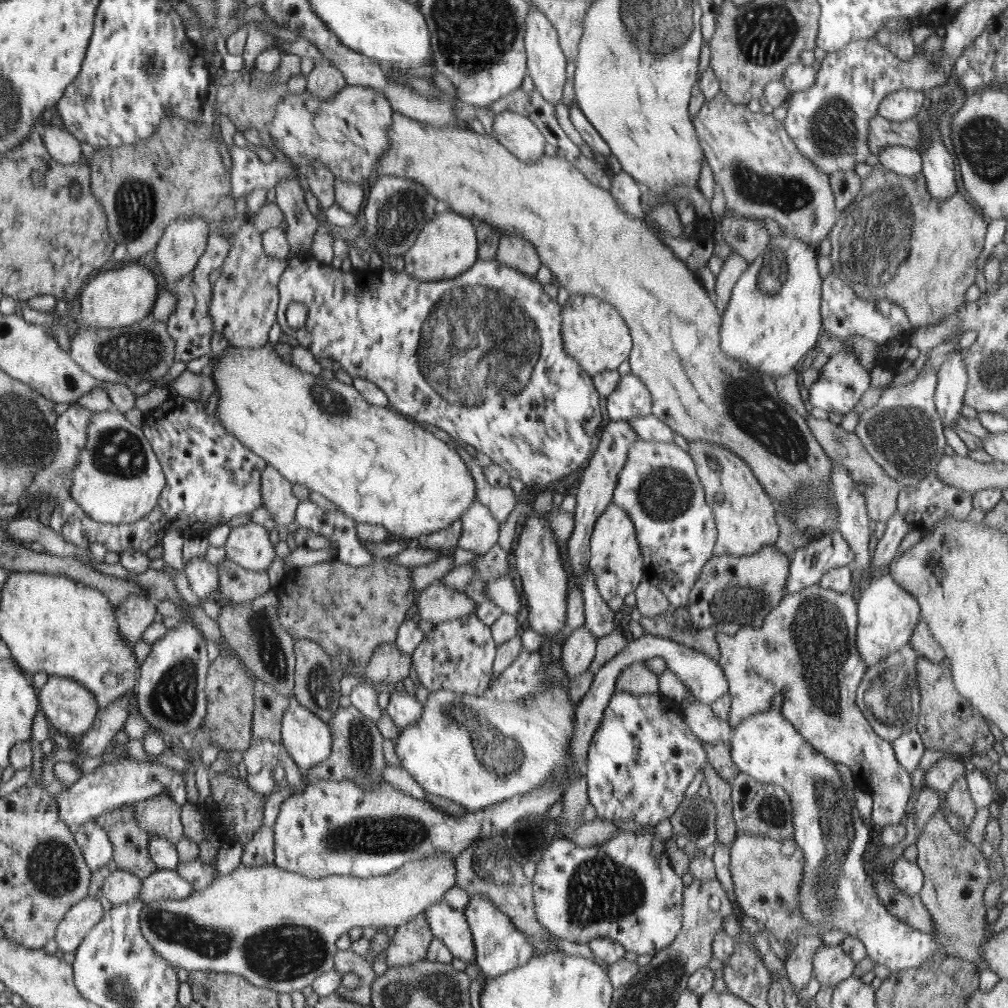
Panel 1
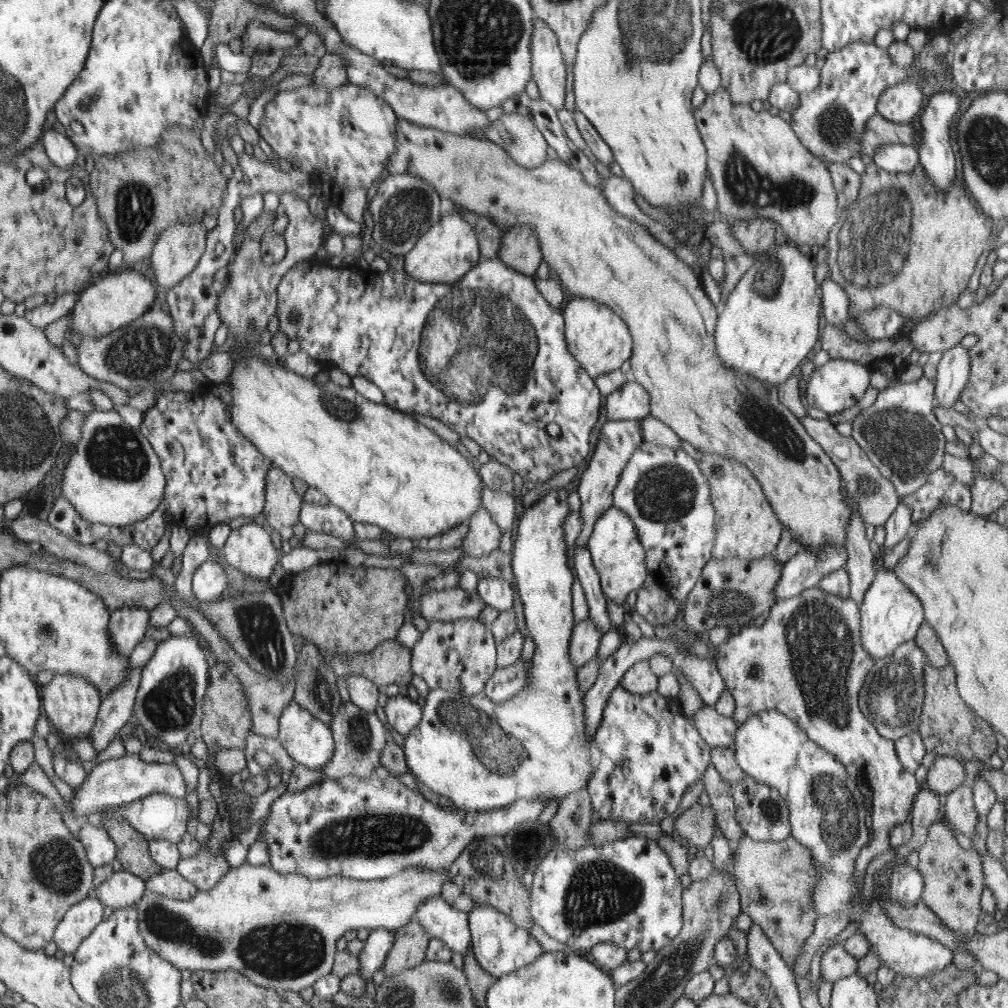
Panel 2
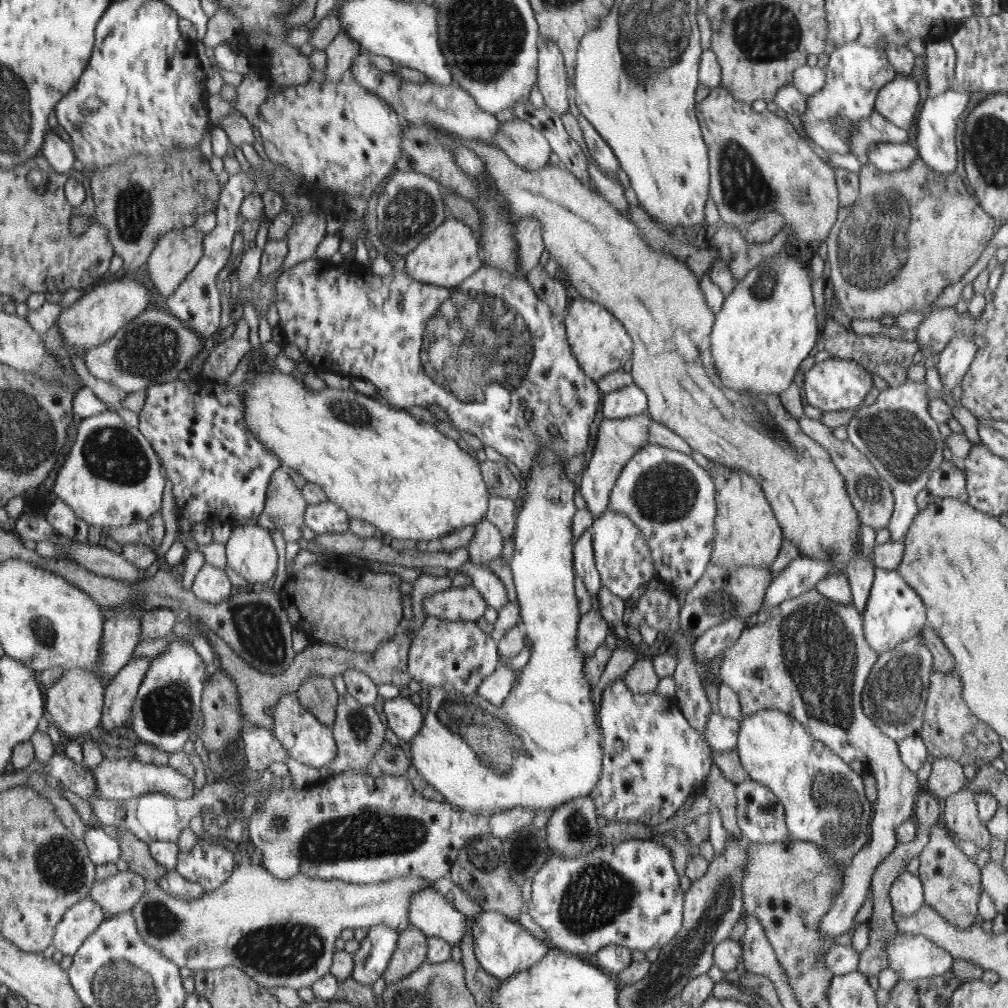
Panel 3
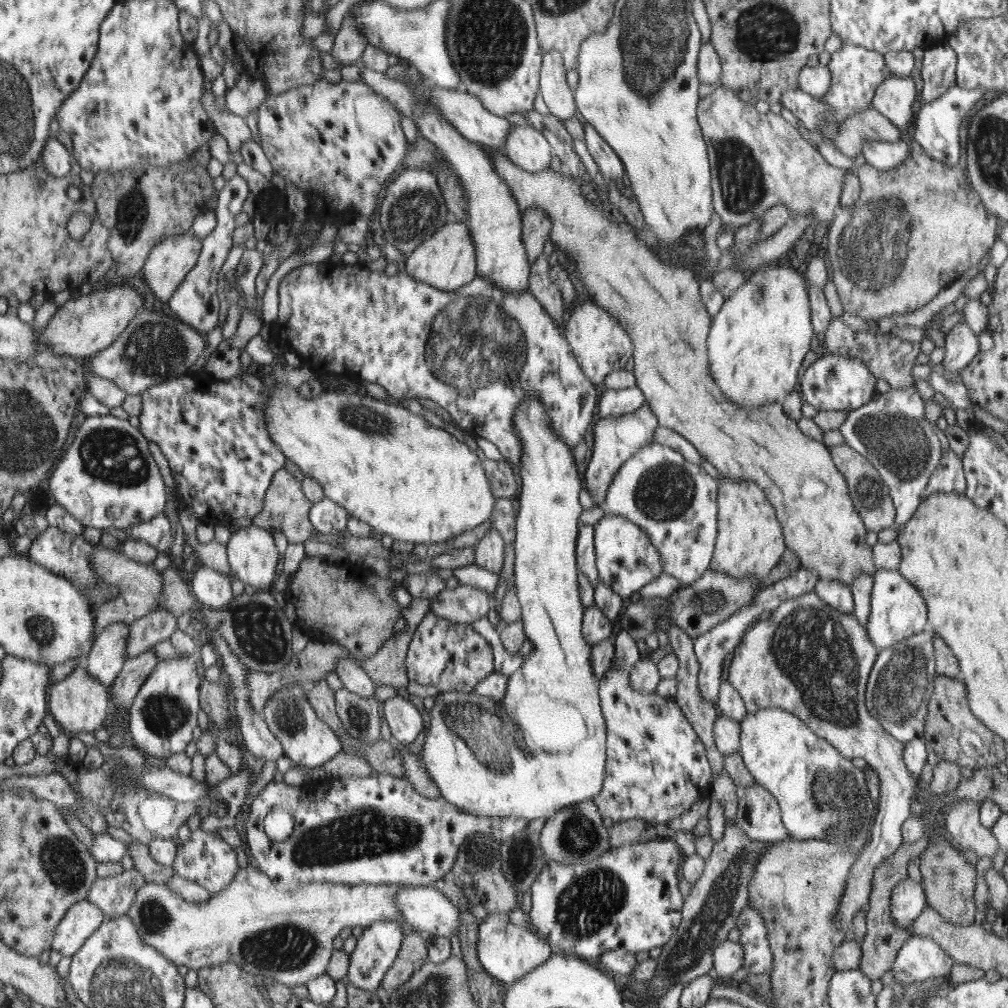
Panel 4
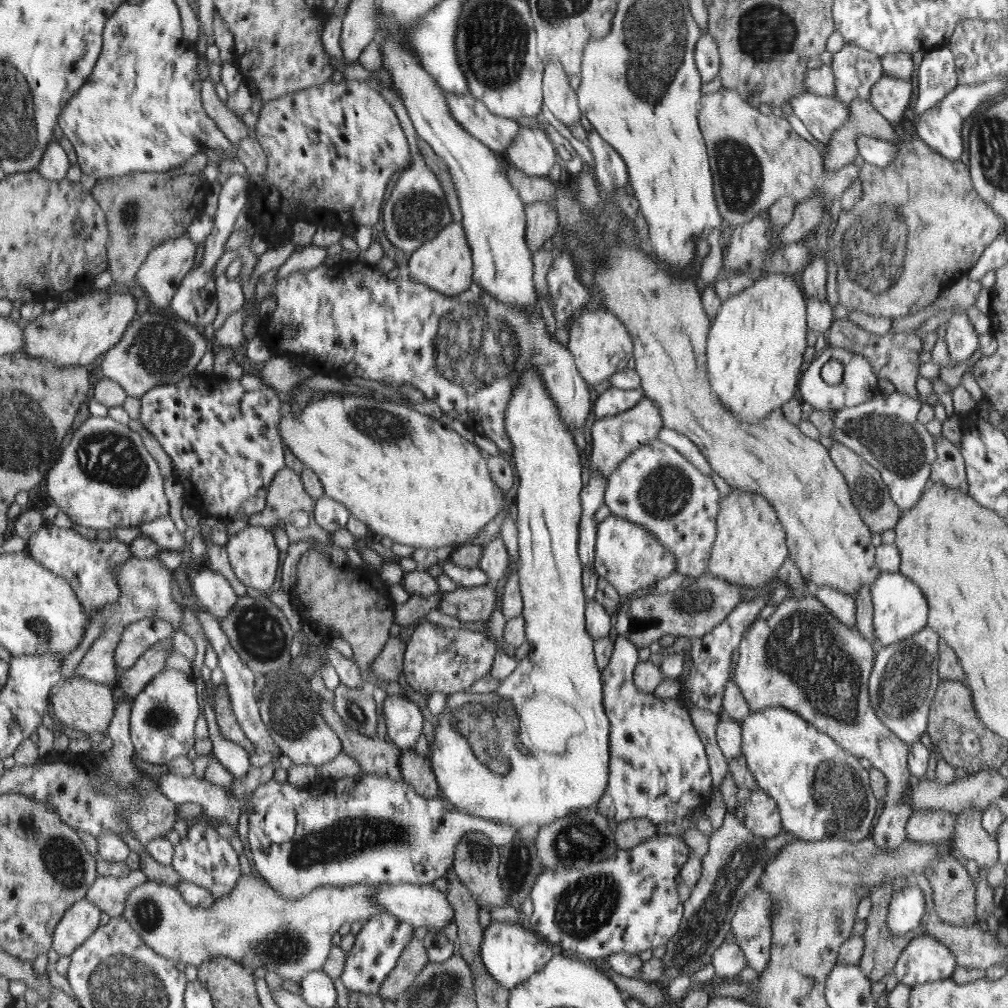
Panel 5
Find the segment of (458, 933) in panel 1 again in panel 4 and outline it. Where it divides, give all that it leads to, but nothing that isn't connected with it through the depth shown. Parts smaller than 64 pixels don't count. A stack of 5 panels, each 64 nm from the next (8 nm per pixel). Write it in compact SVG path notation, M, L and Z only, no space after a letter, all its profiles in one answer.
M433 884L402 885L395 897L409 929L451 939L460 930L460 912Z

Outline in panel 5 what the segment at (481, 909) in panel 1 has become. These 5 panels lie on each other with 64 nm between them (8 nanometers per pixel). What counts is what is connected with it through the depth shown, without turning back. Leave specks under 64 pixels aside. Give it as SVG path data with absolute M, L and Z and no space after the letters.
M494 921L484 929L480 945L485 970L509 991L526 983L536 972L553 959L551 944L534 933L525 923L513 924Z

